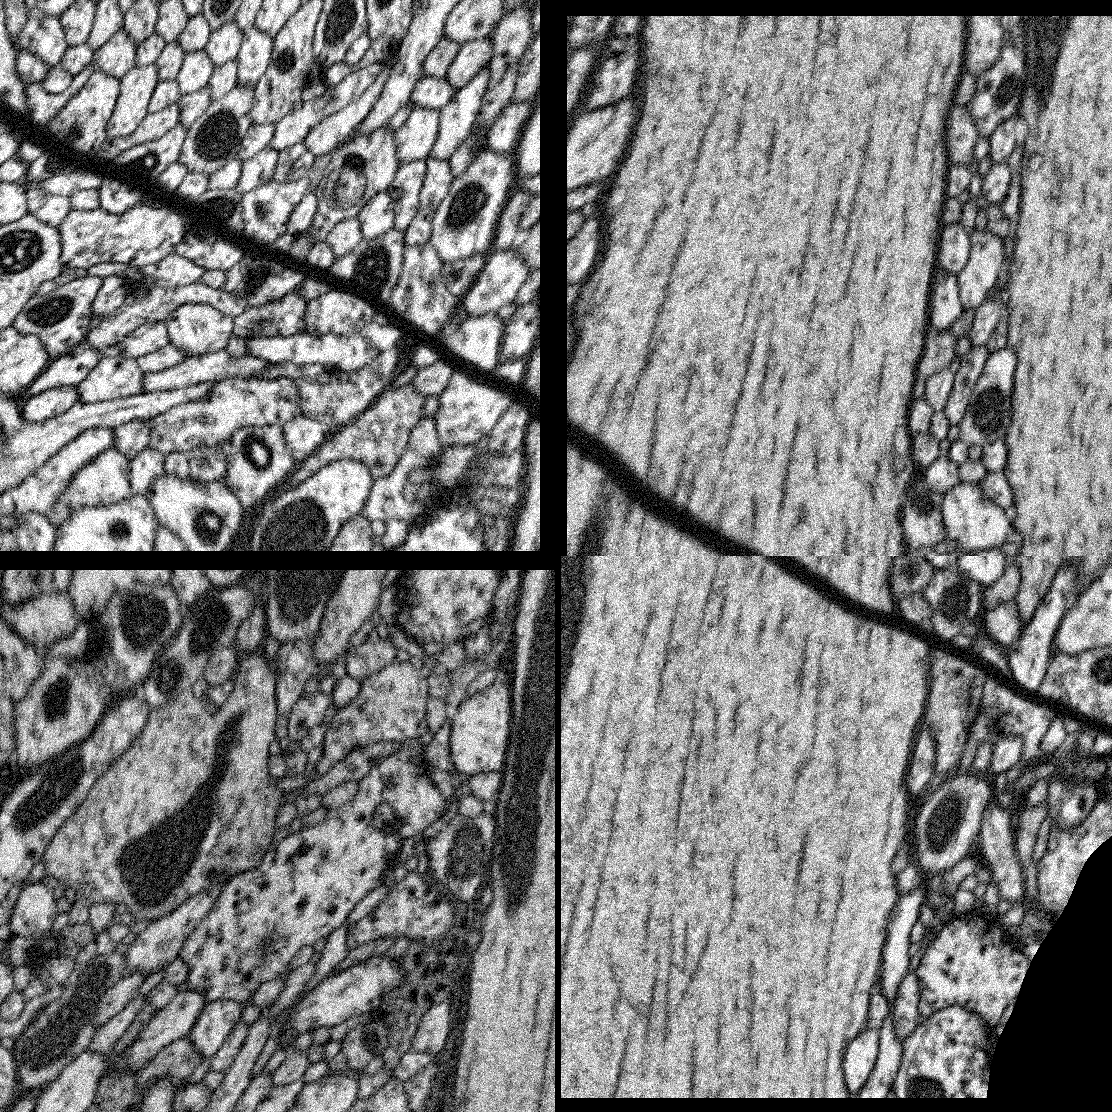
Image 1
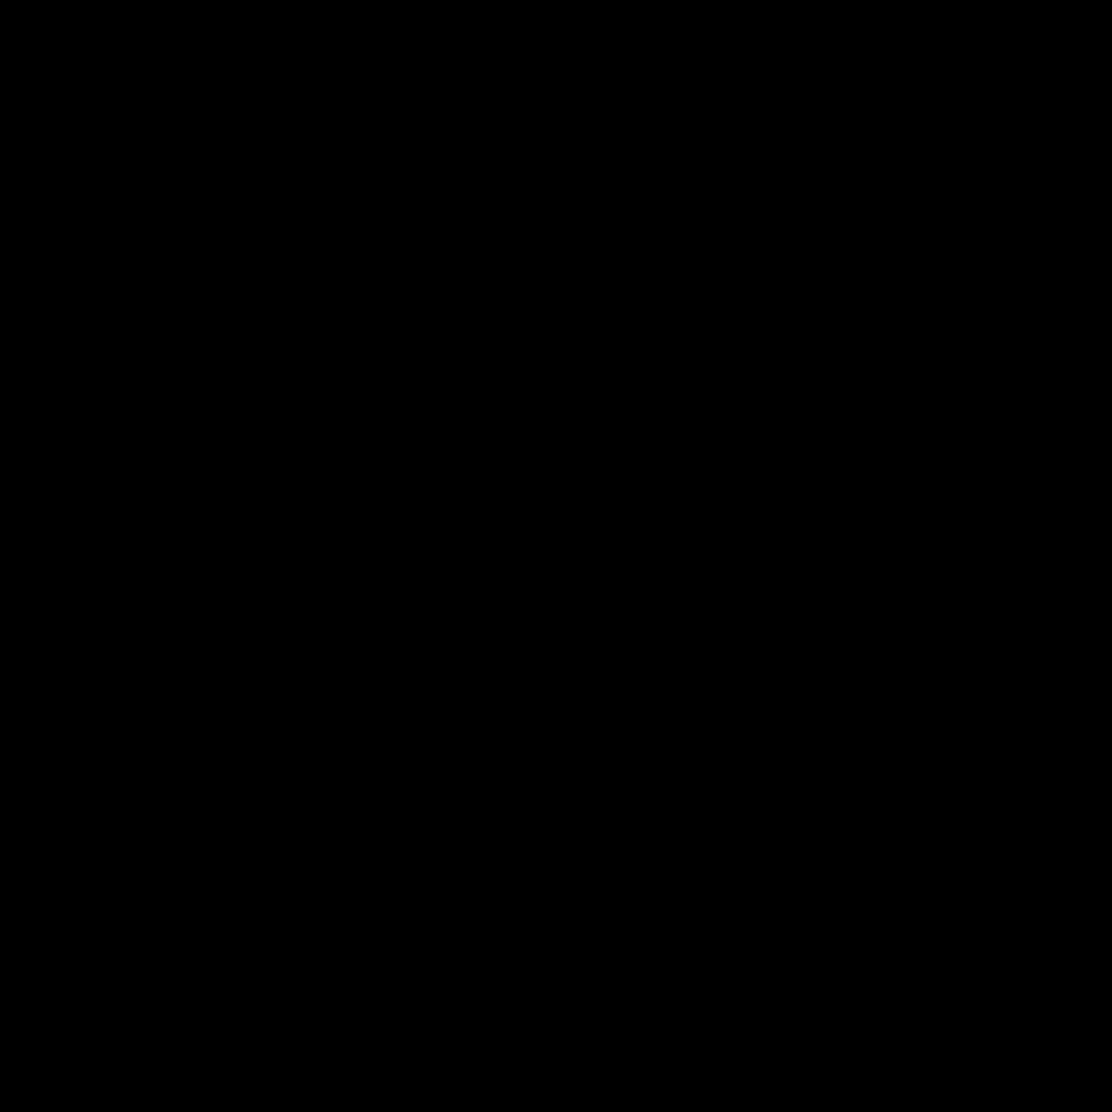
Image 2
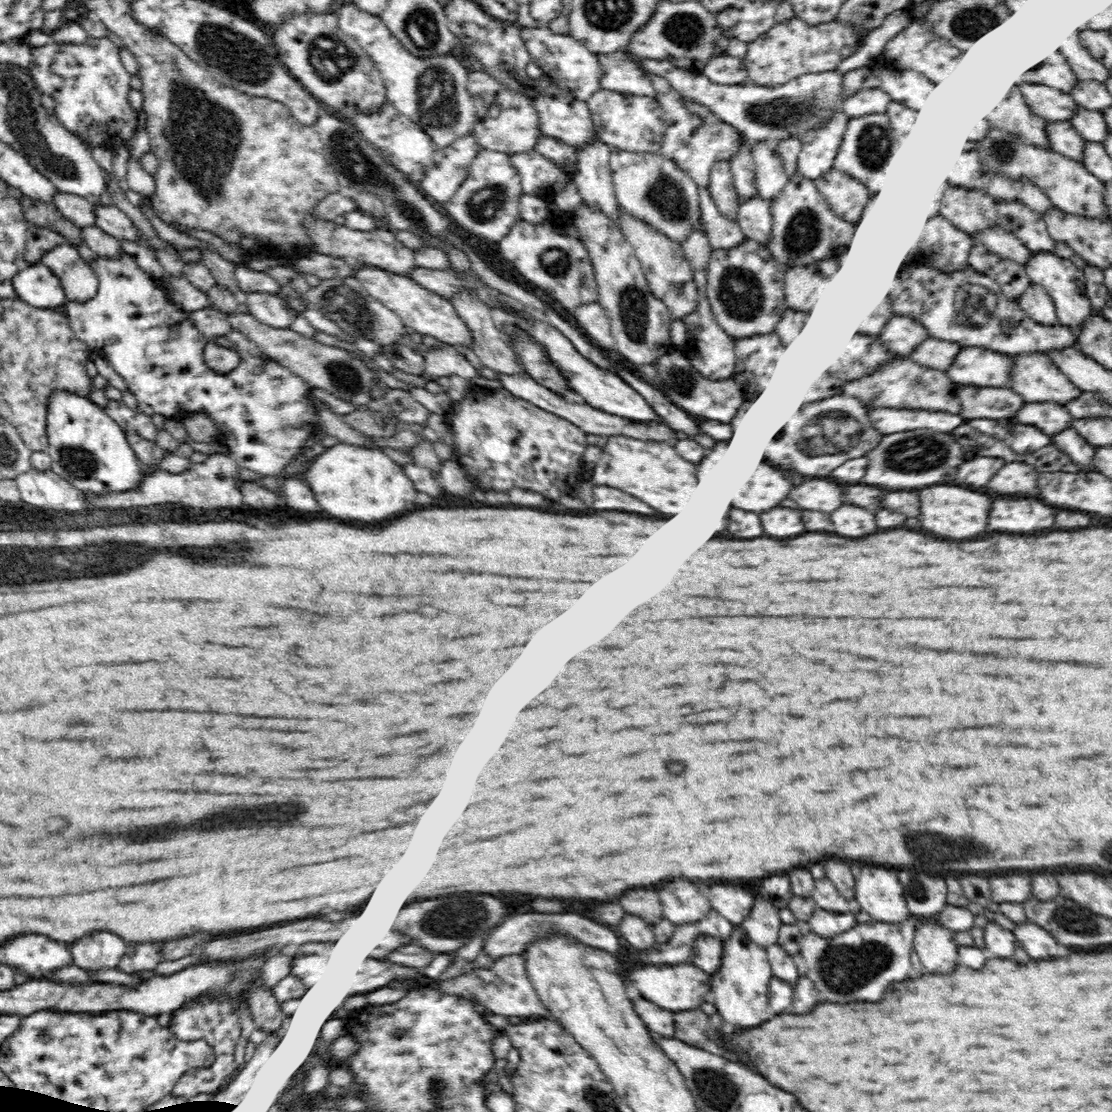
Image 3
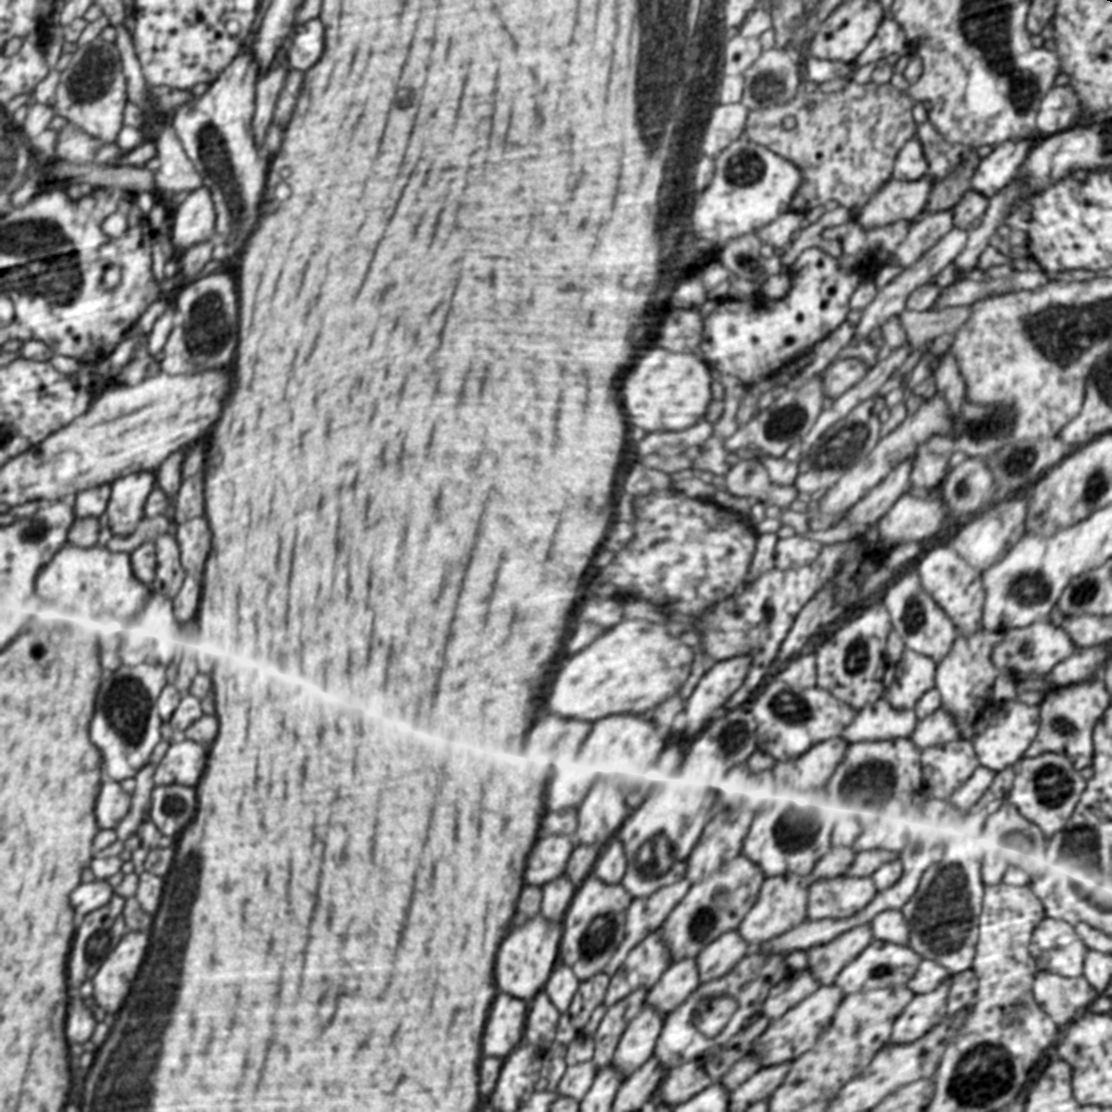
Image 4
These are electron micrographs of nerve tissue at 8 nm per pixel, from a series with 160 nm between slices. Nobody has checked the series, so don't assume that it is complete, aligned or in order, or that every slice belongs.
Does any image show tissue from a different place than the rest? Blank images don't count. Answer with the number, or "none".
none

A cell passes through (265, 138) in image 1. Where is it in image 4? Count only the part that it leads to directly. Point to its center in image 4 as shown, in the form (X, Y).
(760, 1087)

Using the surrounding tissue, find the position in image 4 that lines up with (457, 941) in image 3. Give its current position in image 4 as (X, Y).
(183, 328)

